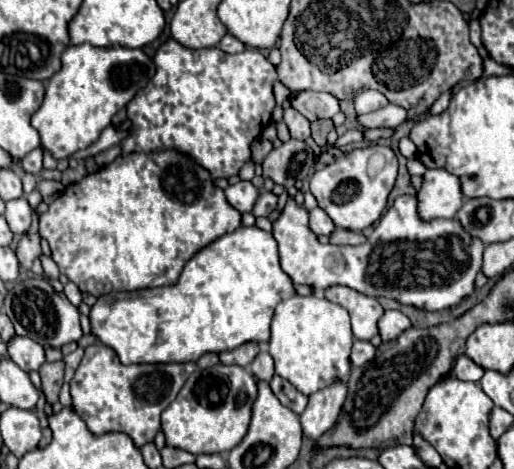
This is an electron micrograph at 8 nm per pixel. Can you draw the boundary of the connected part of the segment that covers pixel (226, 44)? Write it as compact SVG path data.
M227 34L227 36L223 36L223 40L219 42L219 48L221 48L223 52L229 52L229 54L237 54L237 52L241 52L241 50L245 50L245 46L243 46L243 42L239 42L237 38L233 38L231 34Z

